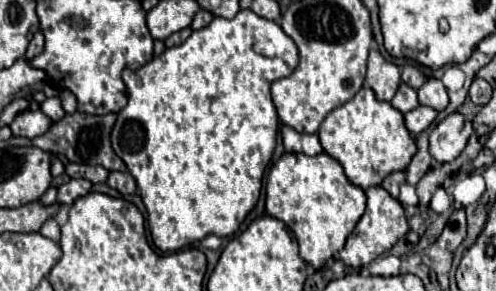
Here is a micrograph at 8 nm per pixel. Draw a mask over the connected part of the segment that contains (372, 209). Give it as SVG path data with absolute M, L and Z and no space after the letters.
M380 186L368 188L366 198L368 198L366 212L362 214L354 232L348 236L346 246L340 250L340 258L344 260L346 266L352 266L352 268L370 264L374 258L378 258L380 254L390 250L408 232L408 222L406 222L402 204L396 198L392 198L384 188L380 188Z

